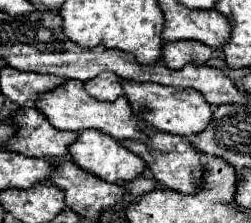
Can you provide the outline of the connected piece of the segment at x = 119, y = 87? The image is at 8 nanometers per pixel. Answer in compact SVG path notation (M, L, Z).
M101 72L99 76L85 82L85 90L95 96L97 100L115 100L123 96L123 84L121 78L113 72Z

